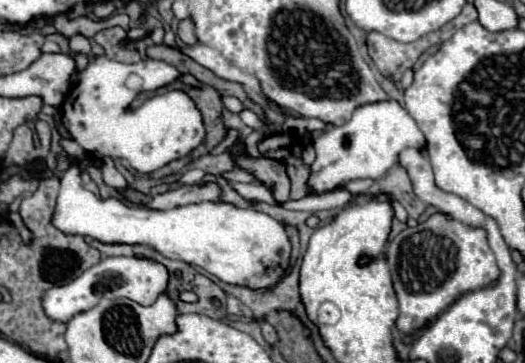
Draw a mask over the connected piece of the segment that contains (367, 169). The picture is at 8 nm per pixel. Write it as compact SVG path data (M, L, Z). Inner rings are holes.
M394 99L362 105L346 125L332 127L314 139L316 161L310 165L310 189L314 189L314 195L324 195L338 185L346 185L346 181L380 179L406 147L422 151L424 137L416 121Z

